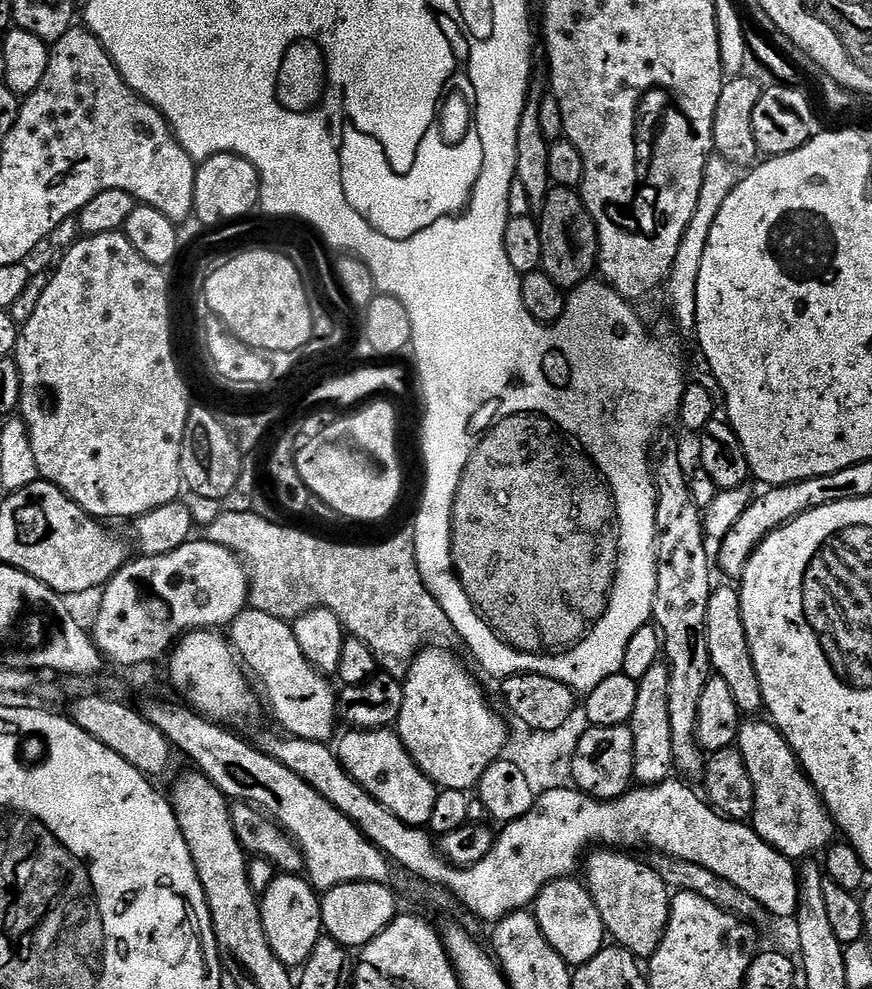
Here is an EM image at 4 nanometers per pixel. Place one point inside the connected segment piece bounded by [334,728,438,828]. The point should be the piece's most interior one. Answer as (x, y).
(376, 759)

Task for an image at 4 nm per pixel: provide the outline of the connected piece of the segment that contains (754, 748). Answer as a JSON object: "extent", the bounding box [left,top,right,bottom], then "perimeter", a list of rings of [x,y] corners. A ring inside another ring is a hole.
{"extent":[734,718,838,862],"perimeter":[[[756,718],[745,719],[748,721],[739,725],[734,741],[752,783],[751,827],[773,850],[793,862],[799,862],[811,852],[823,853],[838,832],[832,817],[780,729],[767,719],[752,719]]]}

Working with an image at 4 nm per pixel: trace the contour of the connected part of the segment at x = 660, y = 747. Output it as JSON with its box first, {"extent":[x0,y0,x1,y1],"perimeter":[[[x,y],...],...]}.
{"extent":[630,662,673,785],"perimeter":[[[657,662],[644,671],[636,685],[634,710],[630,727],[632,730],[632,779],[637,785],[660,784],[673,775],[672,731],[668,714],[667,663]]]}

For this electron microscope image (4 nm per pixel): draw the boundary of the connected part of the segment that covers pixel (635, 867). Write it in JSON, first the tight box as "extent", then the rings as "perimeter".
{"extent":[582,850,670,958],"perimeter":[[[592,850],[587,853],[586,859],[582,864],[582,872],[584,868],[584,876],[583,879],[586,881],[586,887],[588,890],[588,895],[591,896],[592,901],[594,902],[594,906],[598,910],[598,914],[602,918],[602,922],[604,923],[604,931],[607,933],[609,937],[612,936],[617,945],[619,947],[626,949],[627,952],[631,952],[633,956],[637,958],[648,958],[651,957],[652,951],[654,951],[657,946],[660,944],[661,938],[664,937],[664,927],[668,925],[668,910],[670,907],[670,899],[668,900],[668,895],[670,895],[669,889],[666,887],[663,878],[657,874],[655,867],[651,863],[643,864],[640,860],[635,860],[632,856],[623,856],[623,851],[620,850]]]}

